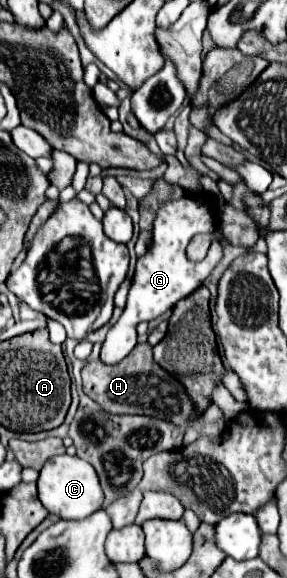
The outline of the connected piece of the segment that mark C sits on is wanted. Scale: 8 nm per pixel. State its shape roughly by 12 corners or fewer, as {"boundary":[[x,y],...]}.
{"boundary":[[78,456],[50,458],[38,498],[62,520],[102,508],[96,470]]}

